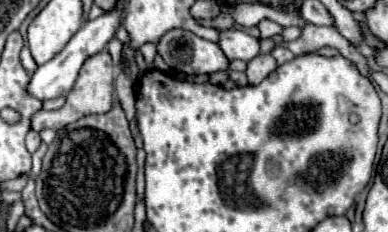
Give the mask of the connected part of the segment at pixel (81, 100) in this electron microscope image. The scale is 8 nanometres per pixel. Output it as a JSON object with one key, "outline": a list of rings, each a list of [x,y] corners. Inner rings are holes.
{"outline":[[[104,49],[92,57],[88,57],[78,73],[78,79],[74,83],[74,87],[70,89],[68,97],[66,97],[66,103],[62,109],[58,111],[36,111],[32,115],[32,129],[34,131],[40,131],[42,127],[52,127],[52,129],[60,129],[60,127],[66,127],[68,123],[74,123],[86,115],[92,115],[92,113],[104,113],[104,111],[110,111],[112,107],[112,93],[114,93],[114,65],[112,65],[112,57],[110,53]]]}

